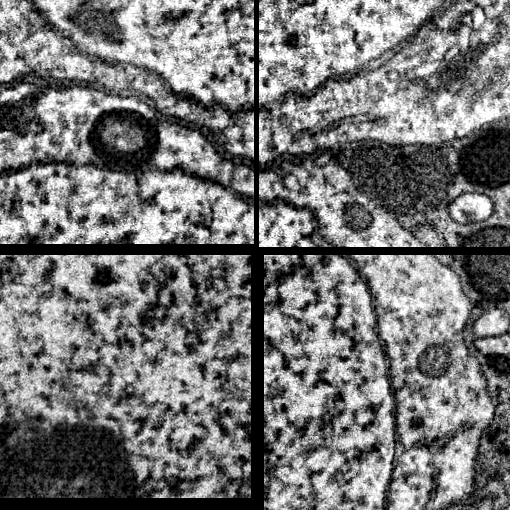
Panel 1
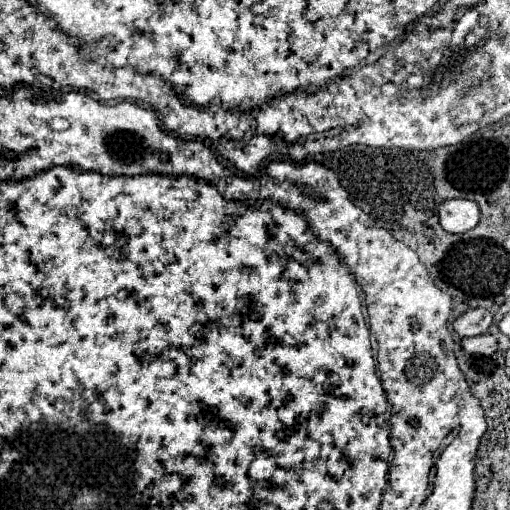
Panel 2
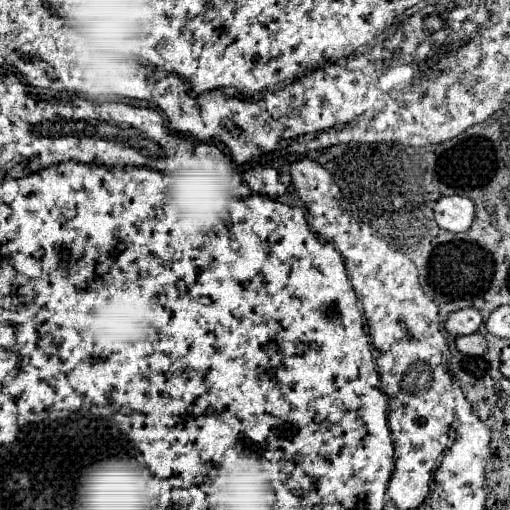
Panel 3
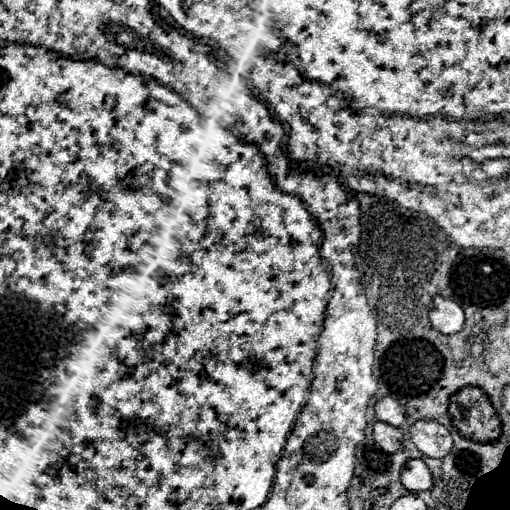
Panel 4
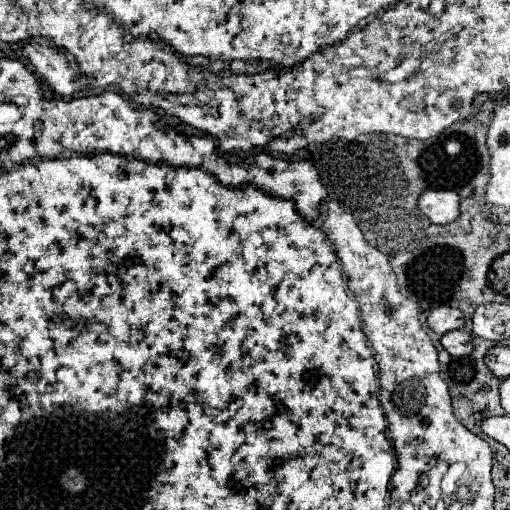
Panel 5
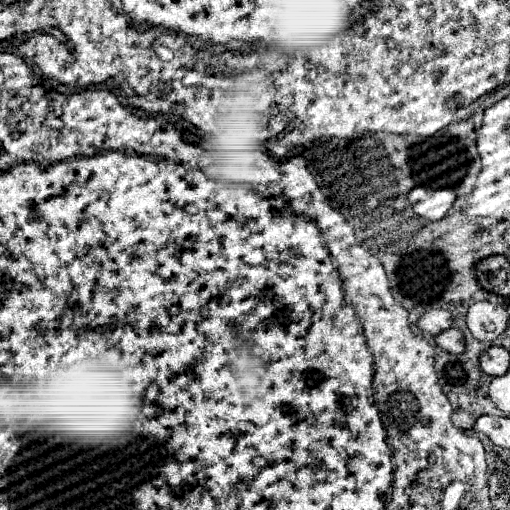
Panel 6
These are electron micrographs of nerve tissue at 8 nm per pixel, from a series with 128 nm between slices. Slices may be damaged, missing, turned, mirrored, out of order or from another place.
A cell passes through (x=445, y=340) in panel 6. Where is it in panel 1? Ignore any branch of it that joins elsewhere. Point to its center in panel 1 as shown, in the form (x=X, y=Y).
(x=504, y=345)

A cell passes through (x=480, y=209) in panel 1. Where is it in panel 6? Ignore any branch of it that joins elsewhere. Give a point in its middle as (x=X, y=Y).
(x=432, y=204)

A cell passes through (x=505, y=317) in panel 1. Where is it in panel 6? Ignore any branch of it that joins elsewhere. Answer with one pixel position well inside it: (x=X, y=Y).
(x=436, y=321)

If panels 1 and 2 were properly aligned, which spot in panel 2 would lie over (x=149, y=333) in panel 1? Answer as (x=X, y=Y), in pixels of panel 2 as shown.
(x=154, y=345)

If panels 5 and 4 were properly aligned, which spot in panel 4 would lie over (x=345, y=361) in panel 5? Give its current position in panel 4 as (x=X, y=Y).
(x=277, y=387)

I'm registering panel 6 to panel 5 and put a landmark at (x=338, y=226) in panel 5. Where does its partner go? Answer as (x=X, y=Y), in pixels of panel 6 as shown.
(x=338, y=226)

